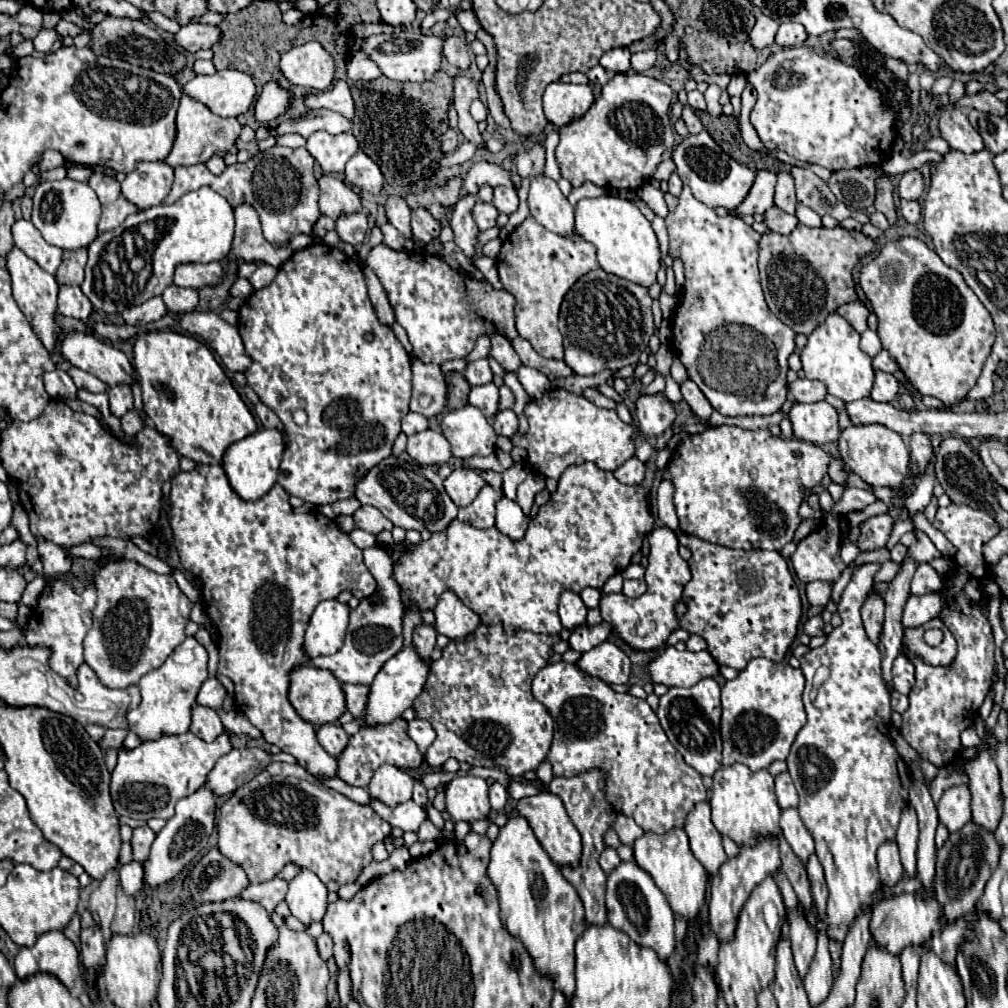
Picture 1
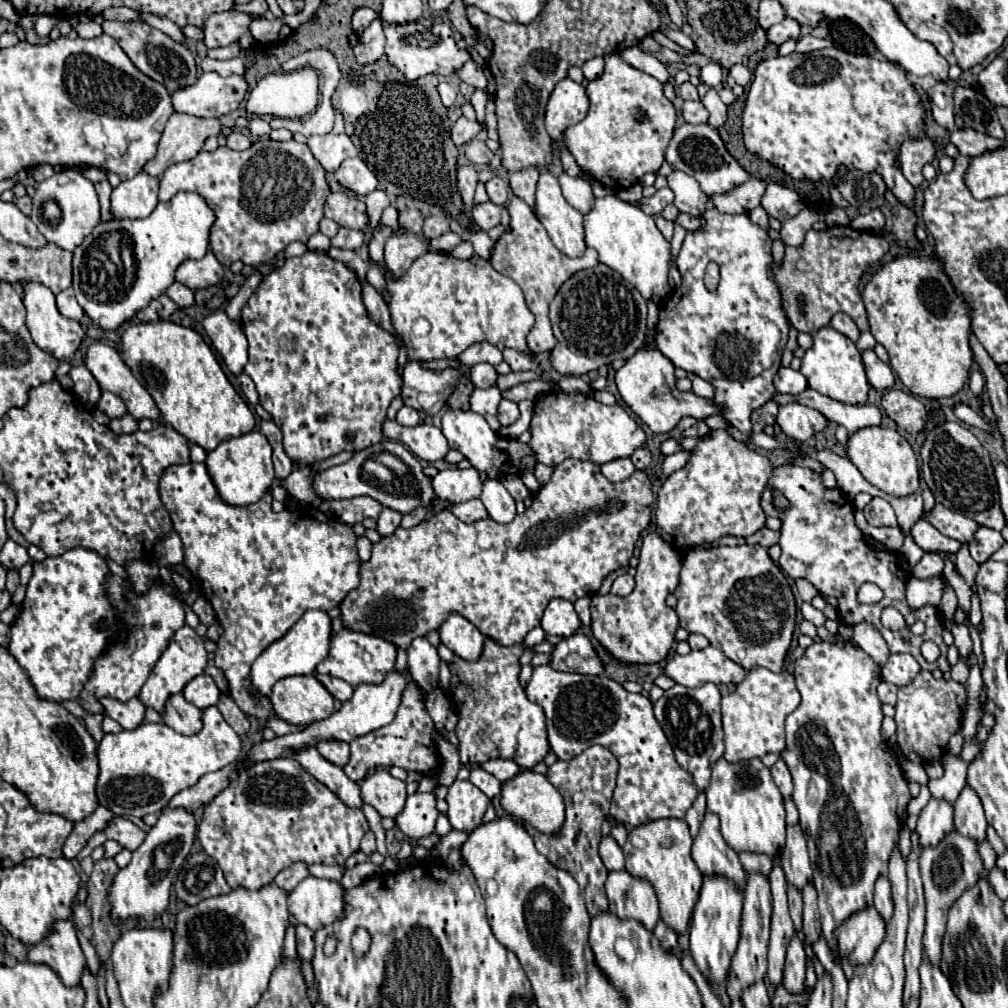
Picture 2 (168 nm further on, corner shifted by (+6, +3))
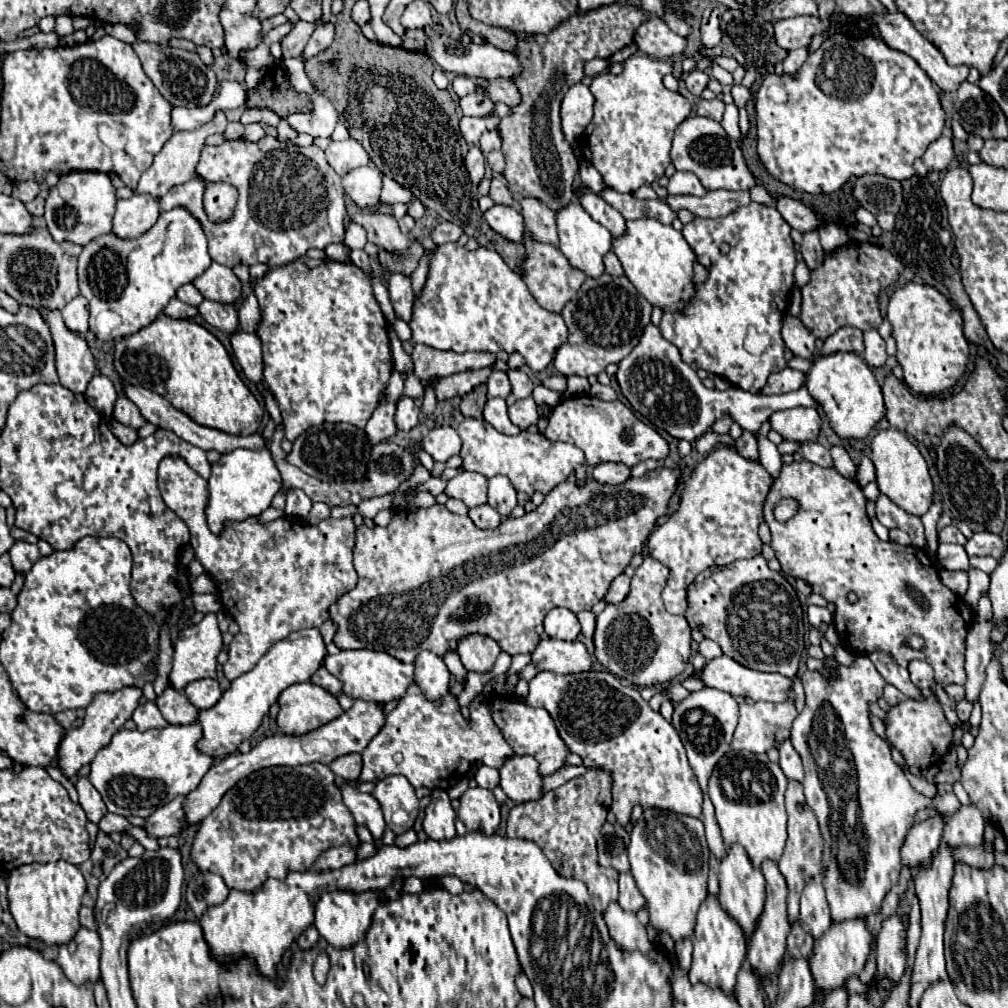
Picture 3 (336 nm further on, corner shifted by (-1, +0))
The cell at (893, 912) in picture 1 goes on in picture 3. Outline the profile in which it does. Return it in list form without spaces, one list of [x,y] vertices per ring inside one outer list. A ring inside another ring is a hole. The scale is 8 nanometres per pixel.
[[[864,918],[834,922],[830,926],[830,930],[814,942],[814,952],[812,952],[812,958],[810,958],[810,970],[812,970],[814,982],[828,992],[832,988],[842,986],[842,982],[846,982],[846,978],[856,976],[864,968],[864,964],[870,956],[872,944],[874,944],[874,936],[872,936],[872,932],[868,932]],[[838,978],[842,978],[840,984],[838,984]]]

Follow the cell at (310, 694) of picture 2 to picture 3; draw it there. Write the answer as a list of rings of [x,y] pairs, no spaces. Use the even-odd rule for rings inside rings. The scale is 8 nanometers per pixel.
[[[312,682],[288,686],[278,698],[278,728],[284,734],[306,734],[342,714],[338,700]]]

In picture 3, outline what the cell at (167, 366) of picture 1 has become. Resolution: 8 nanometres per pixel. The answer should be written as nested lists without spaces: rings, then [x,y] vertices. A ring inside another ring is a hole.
[[[162,314],[150,326],[122,338],[114,348],[114,356],[122,380],[158,392],[174,408],[192,416],[196,424],[232,436],[250,436],[260,426],[264,410],[238,378],[226,348],[192,320],[174,320]]]

